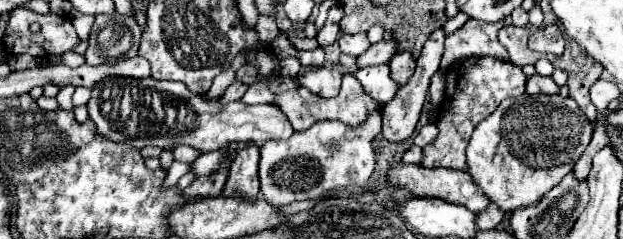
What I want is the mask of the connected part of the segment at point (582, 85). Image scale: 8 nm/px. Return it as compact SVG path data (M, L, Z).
M566 51L564 55L556 57L556 65L568 73L570 97L578 103L578 107L582 107L582 113L594 123L596 107L588 97L588 89L600 77L602 65L586 57L582 51Z

